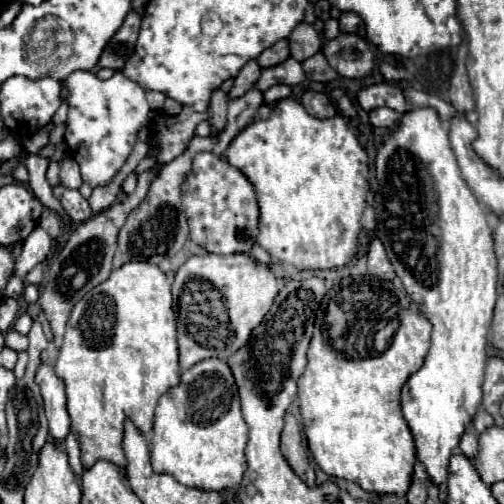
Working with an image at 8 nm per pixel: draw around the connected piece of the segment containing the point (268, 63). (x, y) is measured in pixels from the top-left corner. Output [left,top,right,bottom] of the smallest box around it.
[257,40,289,68]

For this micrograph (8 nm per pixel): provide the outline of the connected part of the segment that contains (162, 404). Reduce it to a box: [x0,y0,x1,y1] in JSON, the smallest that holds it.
[151,358,247,492]

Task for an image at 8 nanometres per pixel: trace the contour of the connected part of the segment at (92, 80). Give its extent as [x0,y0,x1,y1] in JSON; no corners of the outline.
[65,70,151,188]

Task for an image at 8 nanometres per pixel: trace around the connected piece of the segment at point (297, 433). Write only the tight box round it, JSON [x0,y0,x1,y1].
[281,412,315,486]

